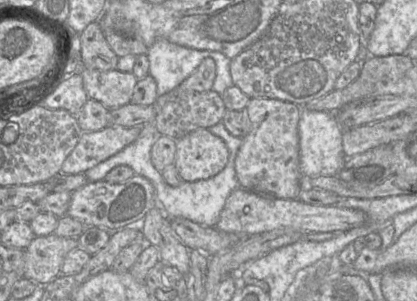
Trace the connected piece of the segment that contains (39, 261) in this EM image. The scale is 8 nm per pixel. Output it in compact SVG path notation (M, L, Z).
M56 234L35 237L25 249L23 278L47 284L61 275L61 267L69 251L78 247L77 238Z

